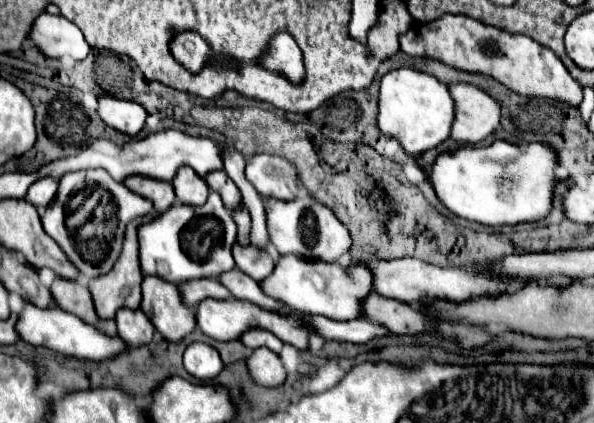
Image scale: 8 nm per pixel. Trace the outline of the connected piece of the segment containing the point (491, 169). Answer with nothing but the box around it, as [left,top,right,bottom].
[431,140,557,226]

